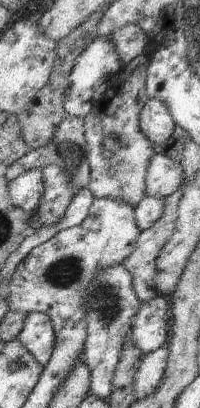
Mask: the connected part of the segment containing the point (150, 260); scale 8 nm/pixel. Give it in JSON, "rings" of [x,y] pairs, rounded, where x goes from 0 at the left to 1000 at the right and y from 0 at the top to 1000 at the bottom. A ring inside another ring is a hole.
{"rings":[[[920,456],[900,458],[880,473],[825,483],[830,507],[810,532],[795,532],[760,556],[700,569],[675,591],[670,620],[610,645],[660,679],[660,708],[705,738],[735,740],[800,725],[800,713],[770,699],[780,635],[880,561],[910,473],[920,473]]]}

